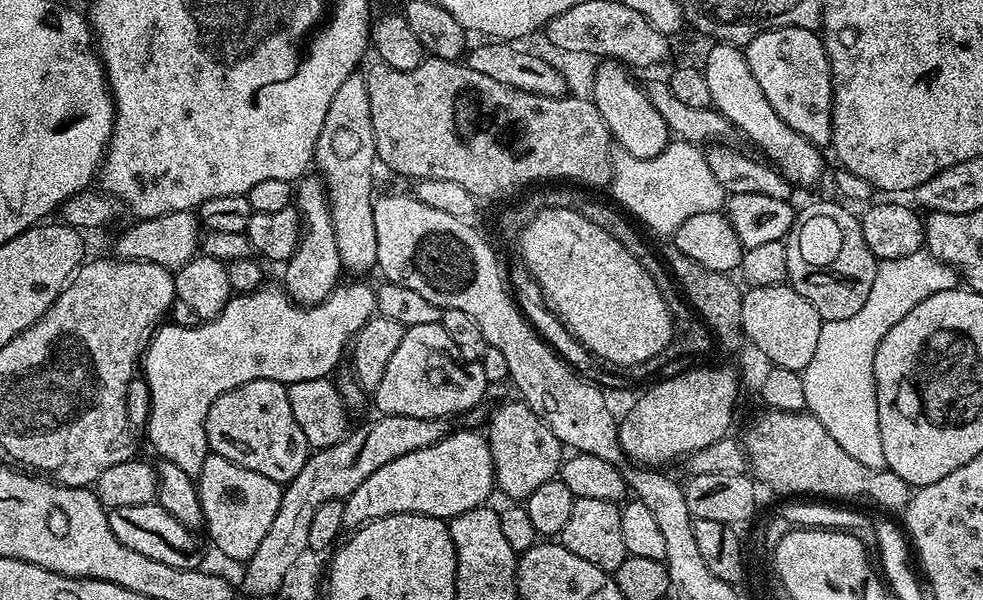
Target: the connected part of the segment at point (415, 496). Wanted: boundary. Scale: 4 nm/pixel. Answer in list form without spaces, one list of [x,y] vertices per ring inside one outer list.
[[[449,431],[444,439],[434,446],[426,446],[426,450],[418,450],[414,454],[402,454],[402,458],[394,458],[394,462],[386,462],[386,466],[374,470],[354,494],[350,494],[344,501],[342,522],[345,529],[355,530],[361,528],[371,520],[386,518],[394,514],[419,512],[421,516],[437,516],[442,521],[449,521],[458,514],[466,514],[466,510],[487,505],[488,495],[496,488],[496,475],[494,474],[494,458],[490,452],[487,435],[476,432]]]

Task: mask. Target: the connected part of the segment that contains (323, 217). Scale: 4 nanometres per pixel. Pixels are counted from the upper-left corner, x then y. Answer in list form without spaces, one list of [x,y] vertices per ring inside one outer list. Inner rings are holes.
[[[313,176],[303,177],[294,190],[294,206],[301,215],[300,244],[283,265],[282,287],[295,304],[318,304],[326,299],[341,283],[342,267],[338,246],[334,239],[332,215],[329,212],[328,193],[322,180]]]

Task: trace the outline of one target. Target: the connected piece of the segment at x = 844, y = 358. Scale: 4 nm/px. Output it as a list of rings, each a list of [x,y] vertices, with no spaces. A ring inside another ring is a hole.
[[[921,250],[906,258],[890,258],[877,263],[874,286],[858,314],[851,318],[826,320],[818,330],[818,346],[802,373],[806,390],[806,409],[857,462],[867,468],[883,469],[886,454],[882,451],[882,430],[878,430],[878,398],[874,382],[874,354],[886,334],[918,302],[942,290],[957,287],[958,273],[946,261]]]

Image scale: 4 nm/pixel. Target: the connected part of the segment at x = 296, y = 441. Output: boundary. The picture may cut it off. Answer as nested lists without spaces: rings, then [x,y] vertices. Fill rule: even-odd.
[[[277,380],[246,382],[214,398],[214,406],[206,414],[206,438],[215,455],[230,458],[230,462],[238,462],[246,470],[258,470],[258,474],[266,474],[266,478],[274,478],[282,486],[306,466],[310,455],[306,434],[302,434],[290,411],[288,389]]]

